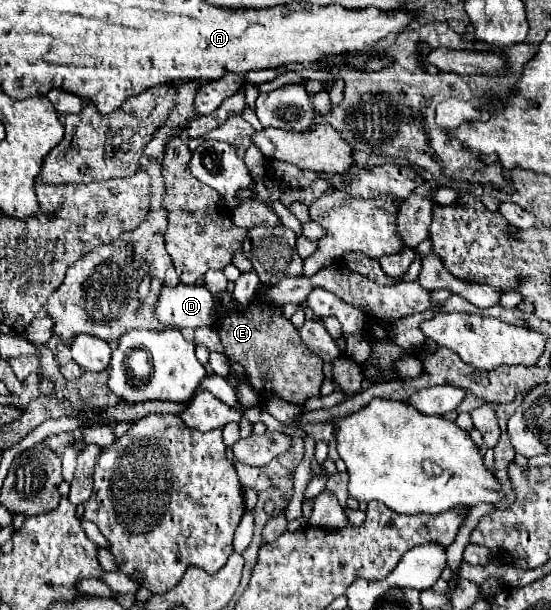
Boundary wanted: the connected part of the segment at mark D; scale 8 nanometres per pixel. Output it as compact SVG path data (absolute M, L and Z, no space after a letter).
M162 284L154 316L162 326L178 330L196 330L214 324L216 302L206 286Z

